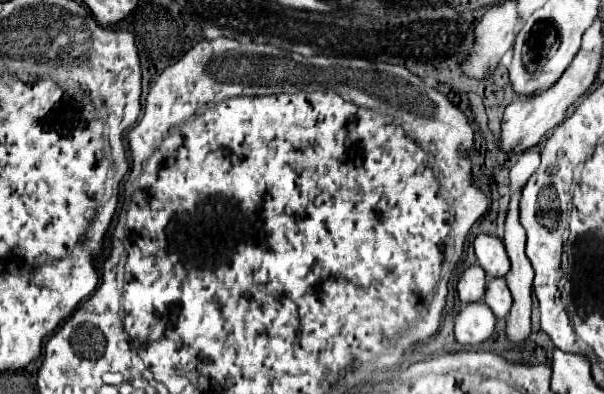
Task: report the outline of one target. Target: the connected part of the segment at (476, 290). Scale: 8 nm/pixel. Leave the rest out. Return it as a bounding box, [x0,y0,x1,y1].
[458,266,486,304]

